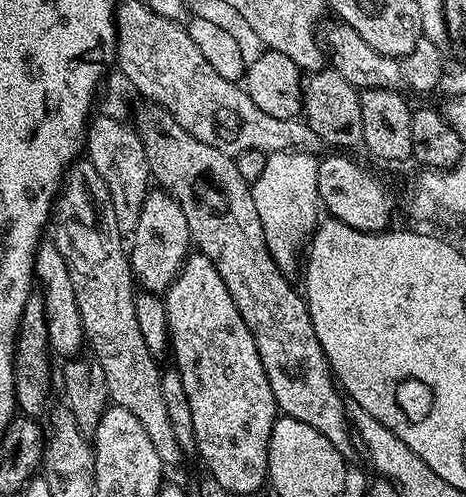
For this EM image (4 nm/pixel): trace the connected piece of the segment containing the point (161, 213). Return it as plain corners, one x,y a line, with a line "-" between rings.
160,187
150,188
145,196
143,207
139,211
139,223
134,227
131,234
131,244
128,246
129,268
133,271
133,280
144,292
164,294
171,282
177,278
177,273
181,269
181,264
191,252
191,238
187,227
187,215
183,215
183,207
172,195
165,192

